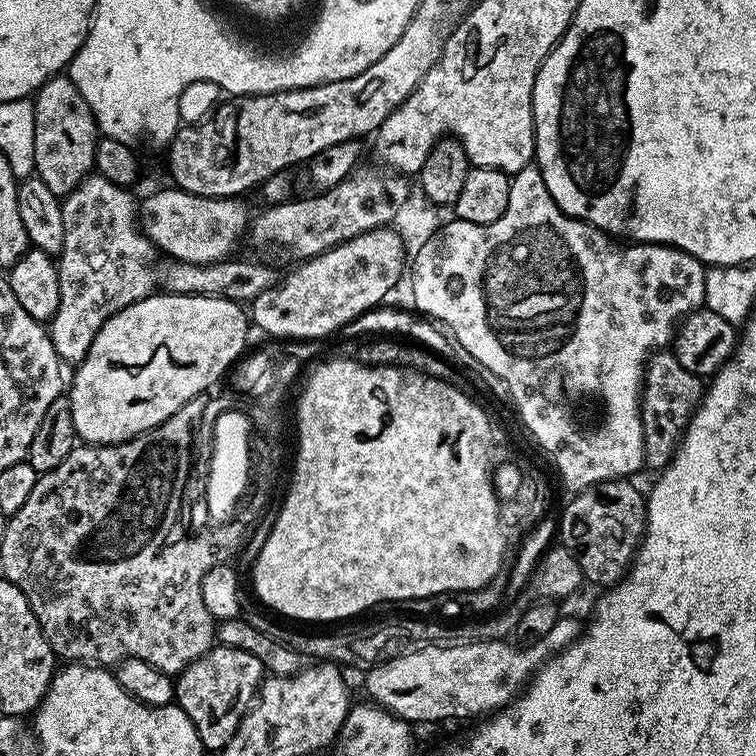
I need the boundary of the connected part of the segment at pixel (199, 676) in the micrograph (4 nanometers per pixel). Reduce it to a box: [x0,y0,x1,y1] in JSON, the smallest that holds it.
[175,646,265,753]

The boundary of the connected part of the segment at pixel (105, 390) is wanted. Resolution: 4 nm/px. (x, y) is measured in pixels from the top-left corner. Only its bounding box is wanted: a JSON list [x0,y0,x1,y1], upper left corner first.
[66,294,250,444]

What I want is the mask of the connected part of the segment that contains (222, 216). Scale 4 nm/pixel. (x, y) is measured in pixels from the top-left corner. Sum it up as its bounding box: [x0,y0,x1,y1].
[138,186,250,264]

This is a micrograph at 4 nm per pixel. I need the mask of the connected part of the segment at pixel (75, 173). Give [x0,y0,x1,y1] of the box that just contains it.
[34,74,96,198]

